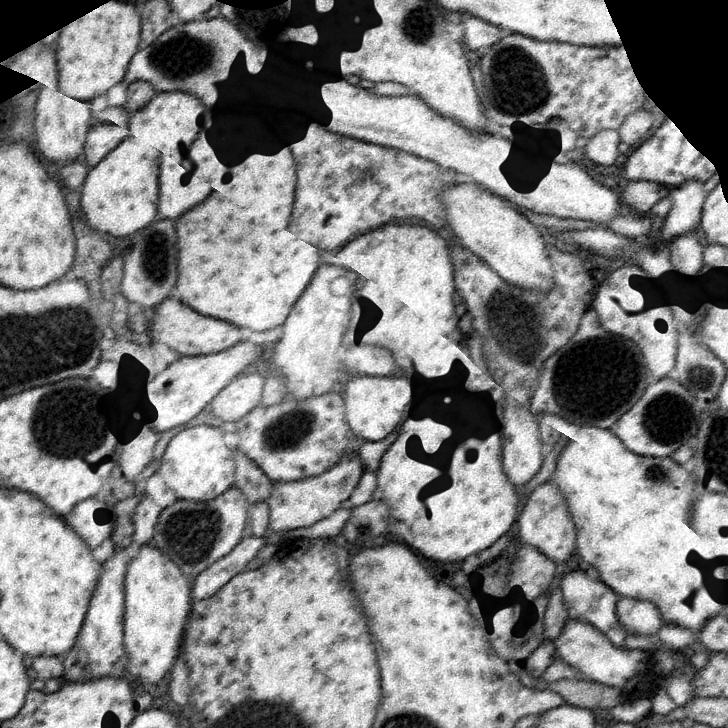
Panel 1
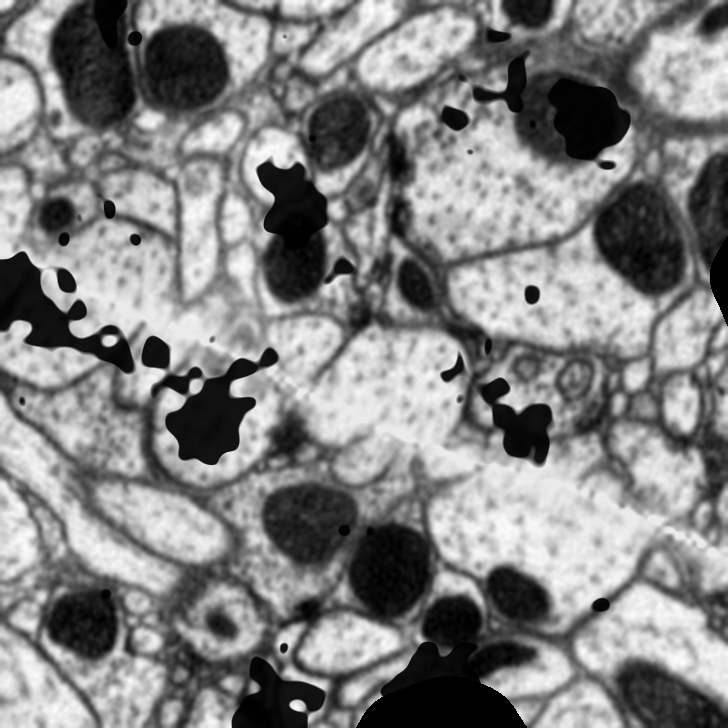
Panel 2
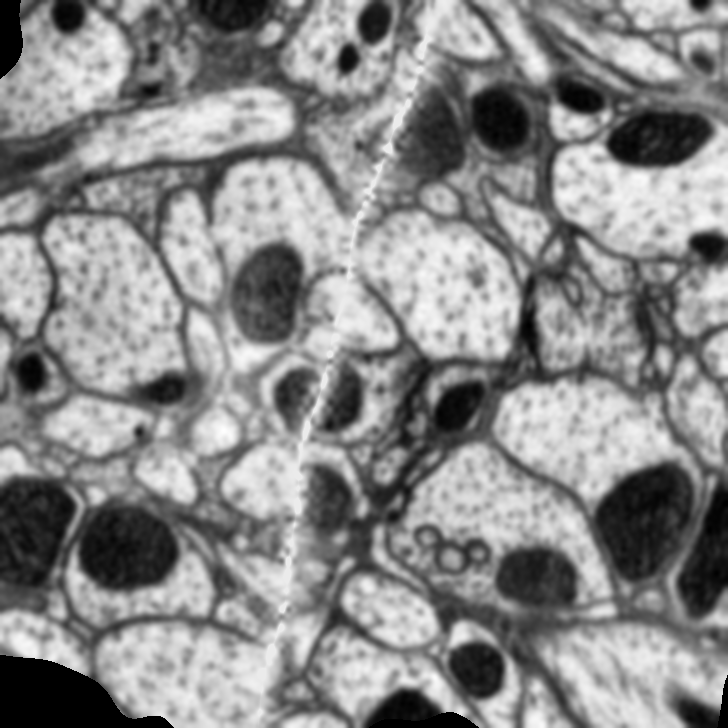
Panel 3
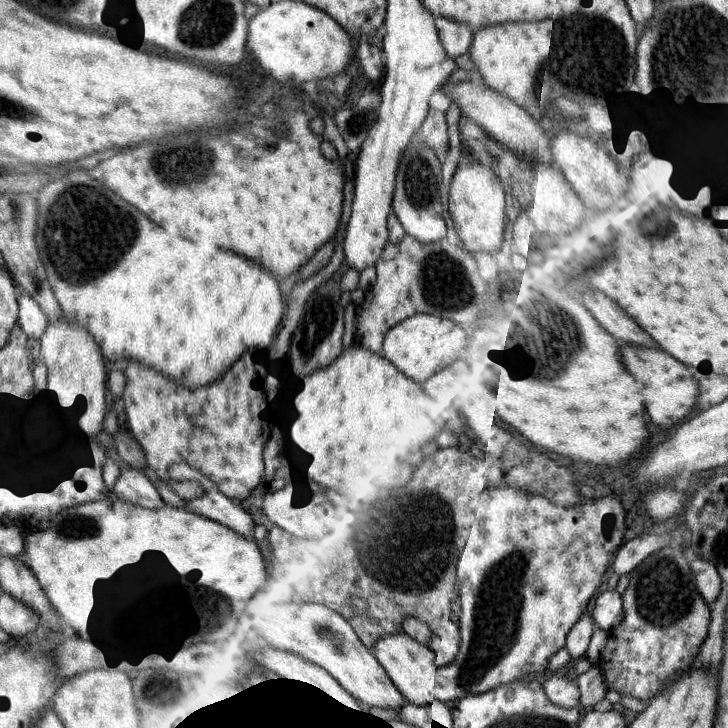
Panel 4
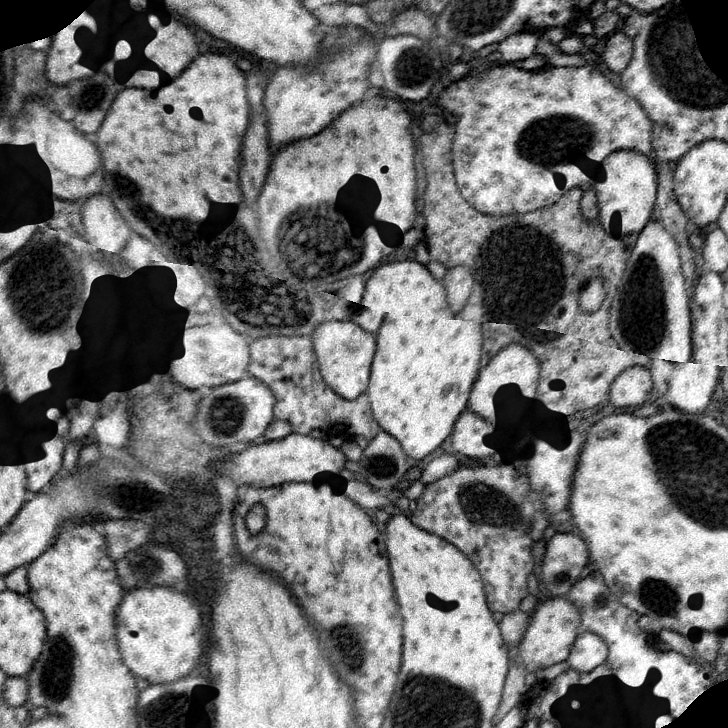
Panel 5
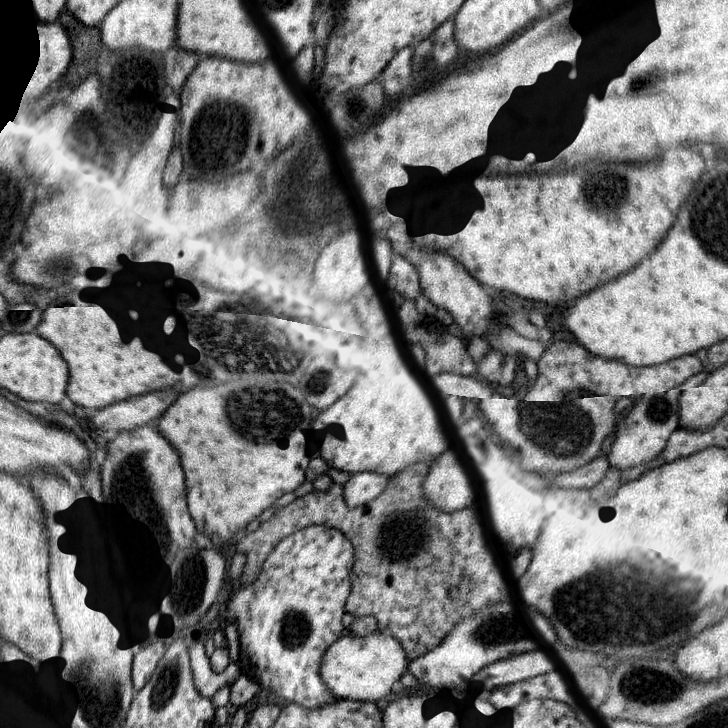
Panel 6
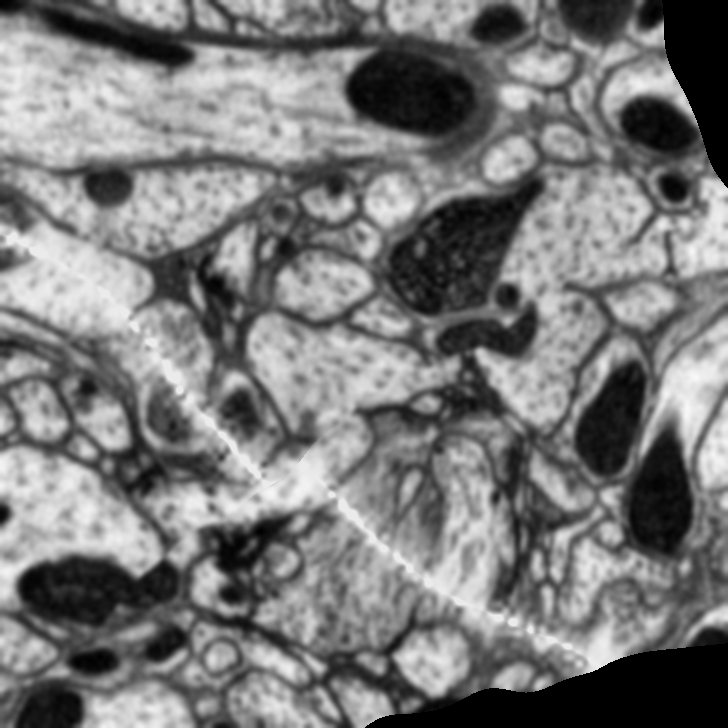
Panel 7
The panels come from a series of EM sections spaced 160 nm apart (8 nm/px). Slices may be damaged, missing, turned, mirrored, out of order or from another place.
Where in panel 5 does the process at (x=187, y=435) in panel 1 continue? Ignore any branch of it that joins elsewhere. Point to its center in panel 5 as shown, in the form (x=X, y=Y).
(x=213, y=354)

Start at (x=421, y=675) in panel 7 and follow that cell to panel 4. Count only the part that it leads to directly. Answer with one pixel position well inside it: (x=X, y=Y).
(x=421, y=676)

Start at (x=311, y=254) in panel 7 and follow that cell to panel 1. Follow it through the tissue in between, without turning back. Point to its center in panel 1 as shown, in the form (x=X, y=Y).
(x=373, y=405)

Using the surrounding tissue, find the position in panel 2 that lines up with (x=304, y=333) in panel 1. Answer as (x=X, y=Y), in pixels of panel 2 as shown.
(x=202, y=312)

